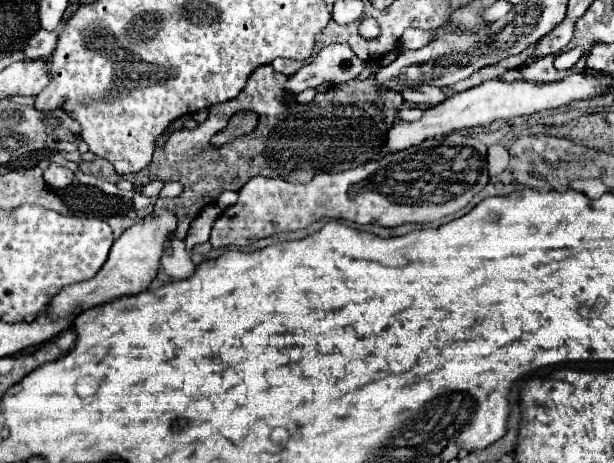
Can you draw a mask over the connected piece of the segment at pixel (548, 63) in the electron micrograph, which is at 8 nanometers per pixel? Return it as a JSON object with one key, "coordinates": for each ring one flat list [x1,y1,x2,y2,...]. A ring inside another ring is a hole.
{"coordinates":[[547,55,547,57,535,59,535,61,529,63,527,67,521,67,519,71,525,75,525,79,539,81,539,83,561,81,561,79,565,79,565,77,571,75,571,73,585,71,585,59,581,59,575,67,571,67,571,69,567,69,567,71,559,71,559,69,555,69,555,67,553,67,553,59,555,59,555,55]]}

